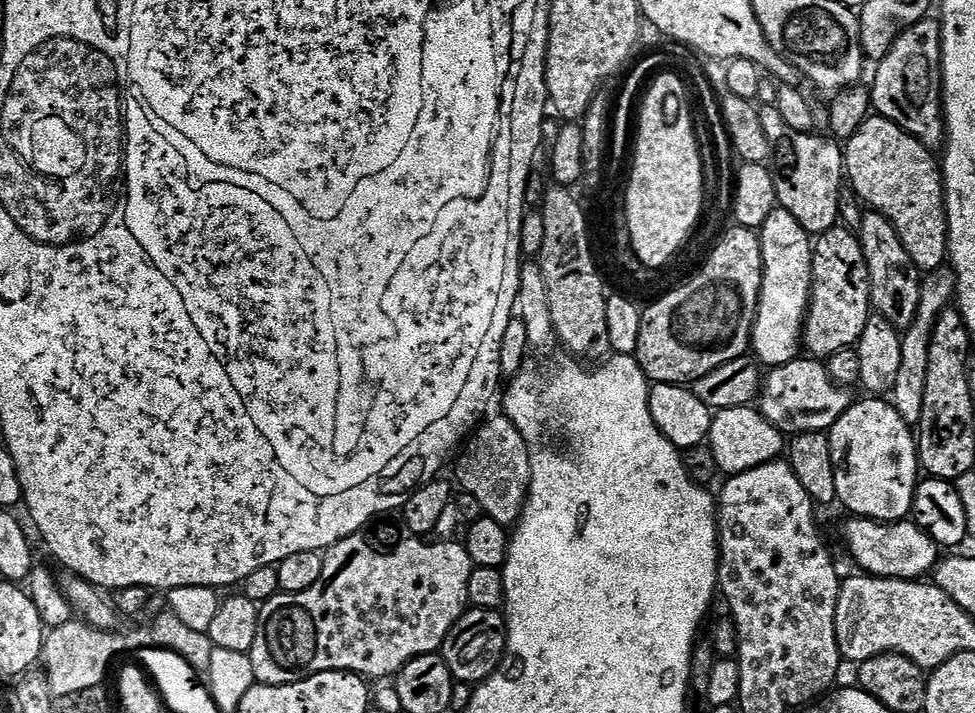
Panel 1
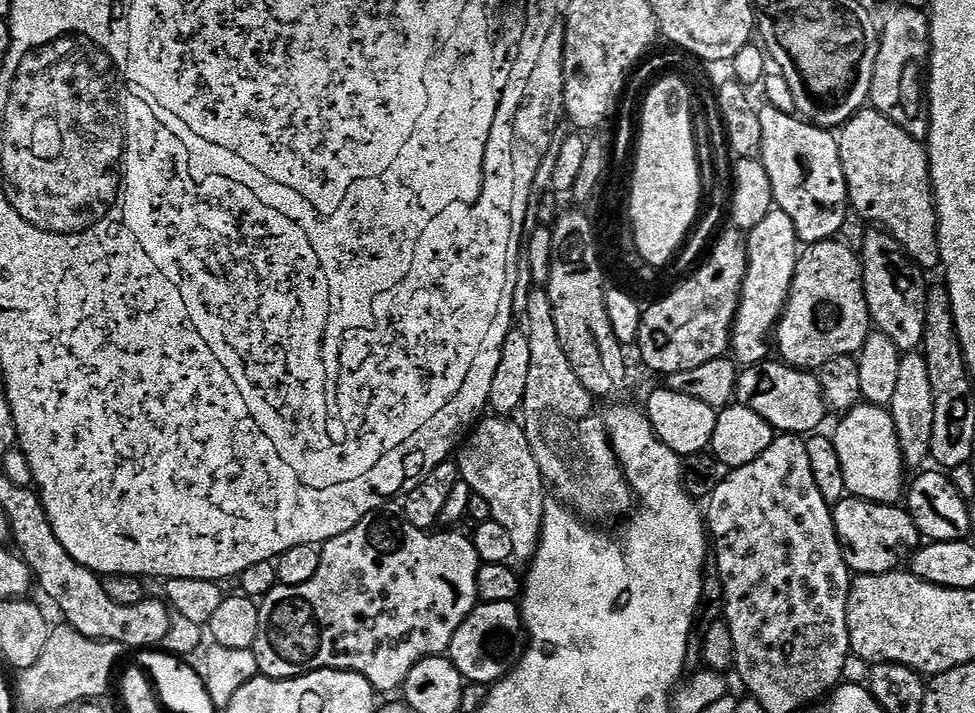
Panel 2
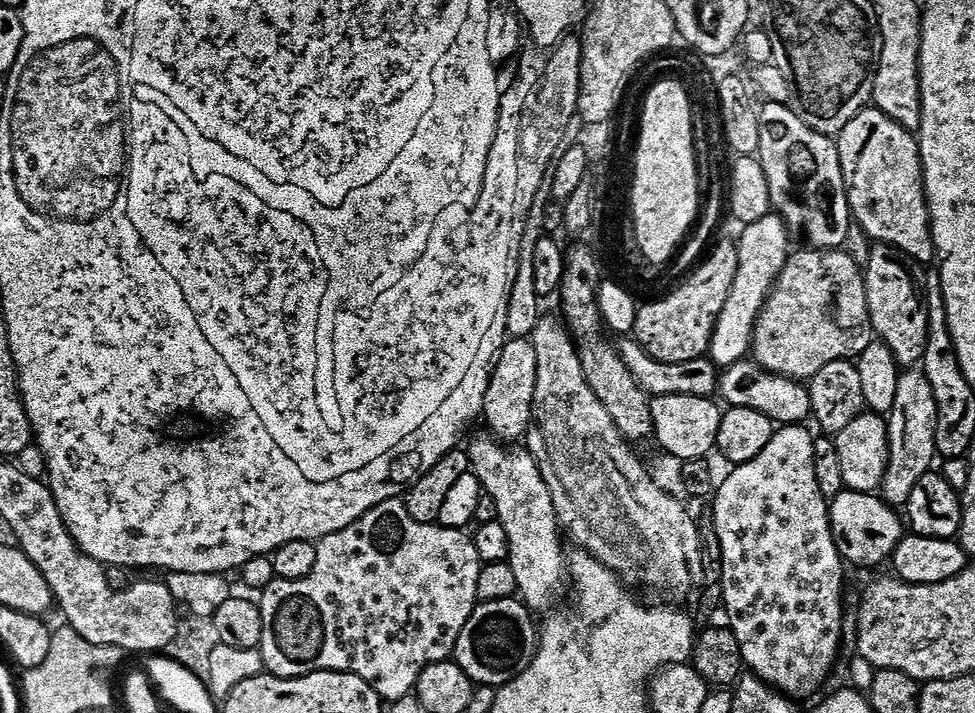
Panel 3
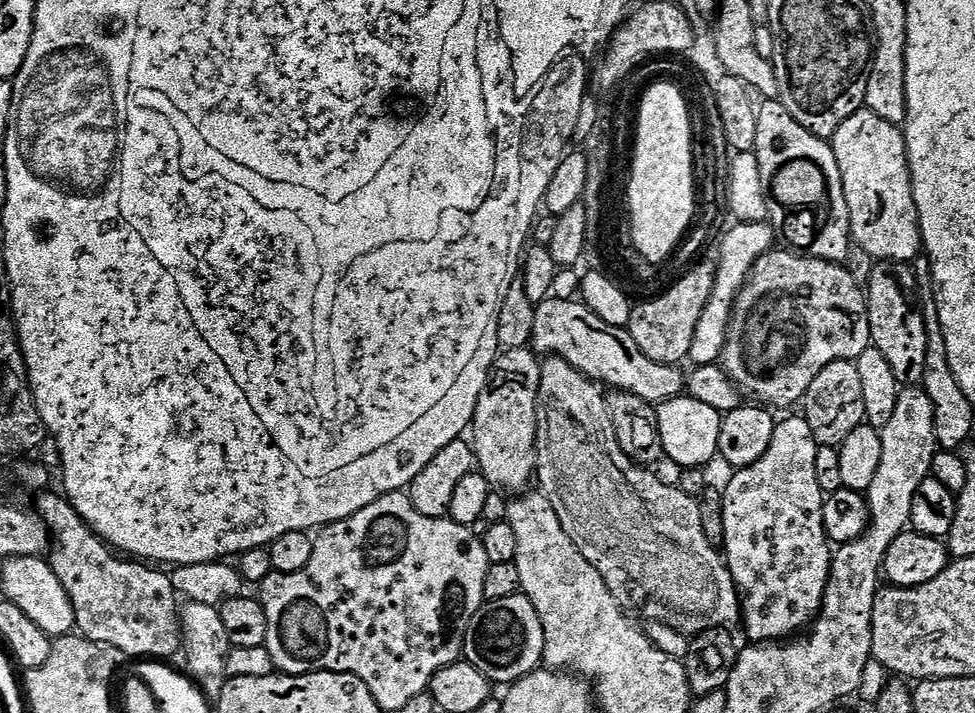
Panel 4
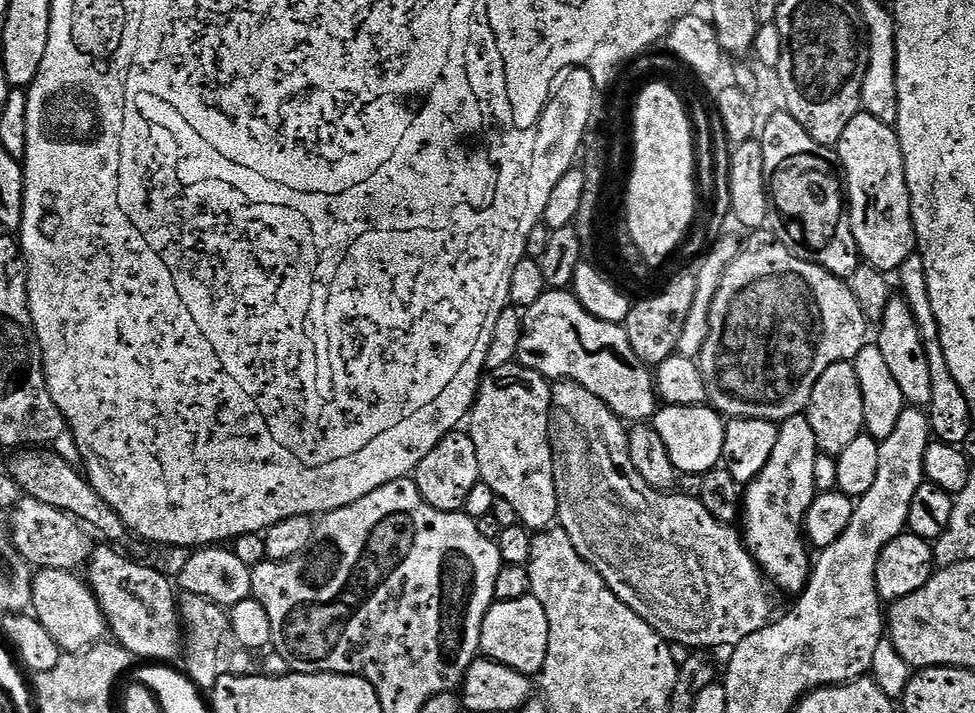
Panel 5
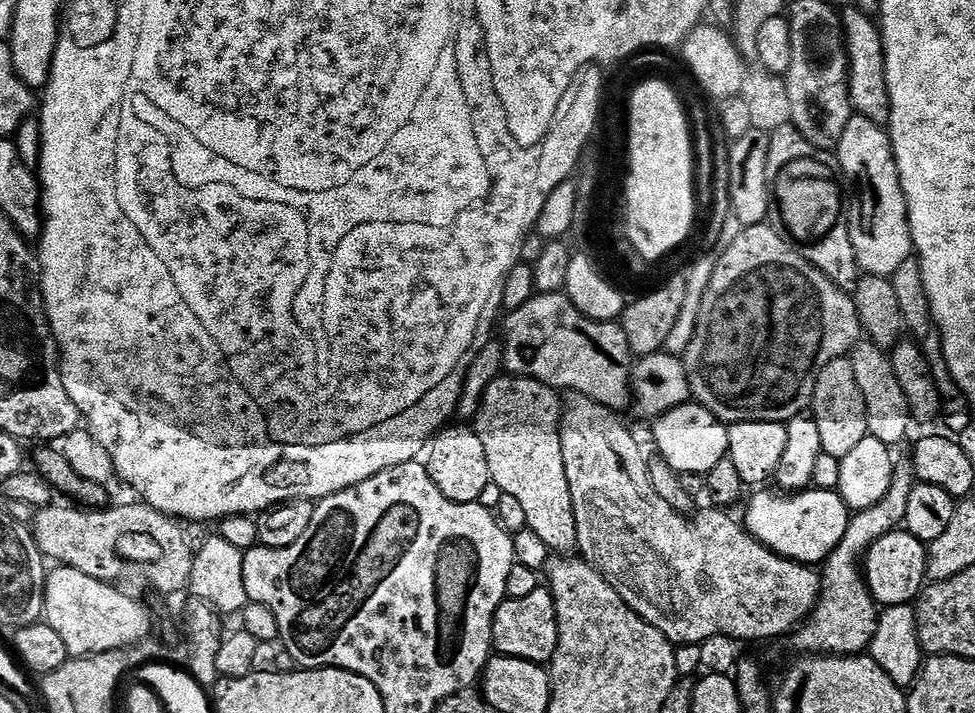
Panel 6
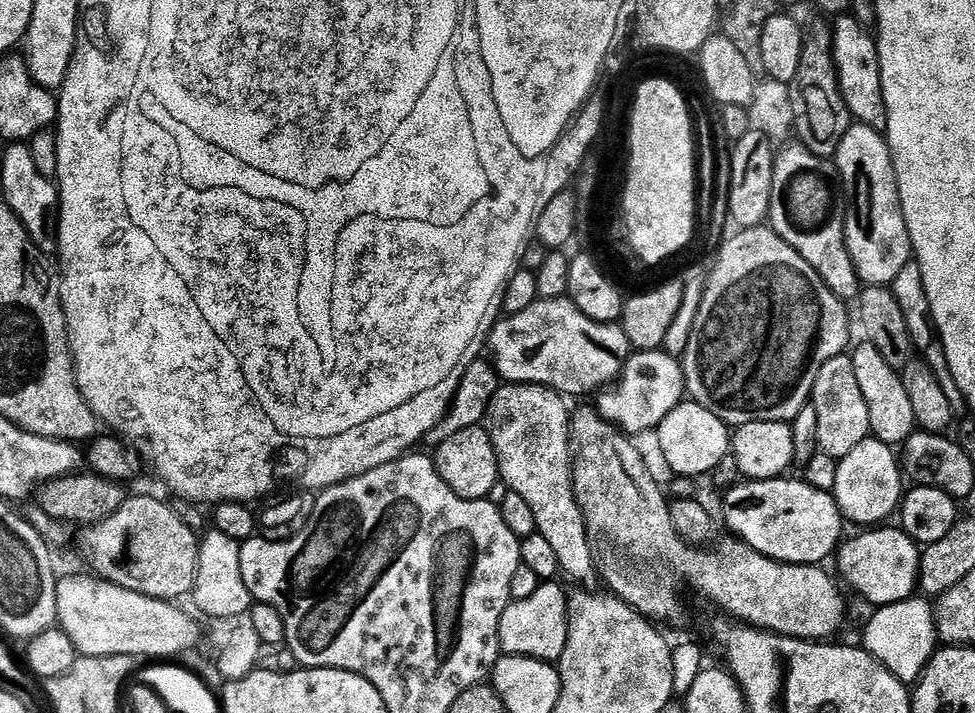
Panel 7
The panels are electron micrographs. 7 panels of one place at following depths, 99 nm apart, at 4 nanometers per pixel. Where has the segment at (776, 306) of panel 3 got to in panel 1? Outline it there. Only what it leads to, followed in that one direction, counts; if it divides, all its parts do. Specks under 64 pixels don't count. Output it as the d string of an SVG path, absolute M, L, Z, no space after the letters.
M837 226L819 233L812 246L812 297L804 318L802 344L812 358L827 358L860 342L872 308L868 267L859 235Z

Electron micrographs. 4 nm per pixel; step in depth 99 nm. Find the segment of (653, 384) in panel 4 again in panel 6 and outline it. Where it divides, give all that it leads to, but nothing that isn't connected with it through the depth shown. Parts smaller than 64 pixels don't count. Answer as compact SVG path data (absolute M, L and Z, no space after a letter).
M561 293L537 294L530 302L526 302L526 306L516 312L507 313L506 319L508 321L504 324L502 359L503 367L509 373L541 380L543 384L557 390L568 388L569 393L580 392L613 410L621 410L620 408L633 403L634 393L631 386L634 357L619 323L591 320L572 305L567 295Z

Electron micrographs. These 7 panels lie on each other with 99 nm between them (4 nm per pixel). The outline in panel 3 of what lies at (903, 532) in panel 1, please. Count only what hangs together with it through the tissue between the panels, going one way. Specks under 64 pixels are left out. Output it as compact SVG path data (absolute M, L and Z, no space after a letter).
M847 490L839 492L830 501L828 517L832 523L832 537L840 551L840 559L849 565L861 564L864 568L872 568L883 560L891 561L896 547L906 535L905 521L901 513L899 516L896 512L899 511L879 495Z

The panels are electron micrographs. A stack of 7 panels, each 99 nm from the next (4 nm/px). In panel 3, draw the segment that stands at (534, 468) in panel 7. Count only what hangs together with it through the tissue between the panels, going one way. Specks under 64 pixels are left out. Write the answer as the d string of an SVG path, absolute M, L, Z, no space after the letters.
M509 339L500 349L496 363L492 366L492 377L486 390L483 423L488 423L487 431L501 442L520 442L527 437L532 419L534 386L538 382L538 358L534 354L531 339Z

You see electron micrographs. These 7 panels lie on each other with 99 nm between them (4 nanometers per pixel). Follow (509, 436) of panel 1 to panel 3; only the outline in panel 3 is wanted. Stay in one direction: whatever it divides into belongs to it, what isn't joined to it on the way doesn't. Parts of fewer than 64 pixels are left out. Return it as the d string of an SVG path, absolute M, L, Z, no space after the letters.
M483 434L472 445L466 448L468 467L476 475L483 488L483 493L494 498L497 506L497 520L502 530L506 530L506 538L510 542L507 564L514 570L514 578L518 578L516 591L533 613L547 613L553 607L552 595L563 586L566 578L566 552L560 549L562 525L556 518L554 498L550 498L550 490L542 478L542 470L538 470L538 462L524 446L509 446L491 434Z

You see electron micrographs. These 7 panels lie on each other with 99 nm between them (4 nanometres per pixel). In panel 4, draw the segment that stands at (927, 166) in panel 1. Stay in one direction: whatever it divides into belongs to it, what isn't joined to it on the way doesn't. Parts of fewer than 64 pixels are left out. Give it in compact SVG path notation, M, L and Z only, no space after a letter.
M861 110L850 118L846 118L846 122L842 122L842 126L838 126L838 130L830 138L830 143L834 150L834 158L838 158L838 170L842 170L842 186L846 190L846 206L850 210L850 226L852 227L854 244L861 247L862 250L866 250L867 254L870 254L876 262L915 261L915 256L921 255L924 239L920 236L920 219L918 218L918 210L916 209L914 194L912 193L912 175L908 165L908 147L904 141L903 131L897 125L886 122L886 118L878 118L878 114Z

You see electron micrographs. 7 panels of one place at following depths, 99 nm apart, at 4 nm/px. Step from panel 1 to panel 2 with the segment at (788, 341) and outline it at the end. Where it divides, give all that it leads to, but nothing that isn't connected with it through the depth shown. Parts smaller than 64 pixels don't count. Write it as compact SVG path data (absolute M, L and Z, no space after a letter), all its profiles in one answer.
M773 207L772 212L766 214L766 218L762 218L762 222L758 222L758 226L754 226L752 231L747 233L746 239L748 242L748 269L740 295L740 308L736 312L736 322L732 326L730 345L731 355L740 366L758 364L762 360L769 359L770 341L773 339L776 323L779 322L785 306L788 305L790 286L796 273L796 261L800 259L802 251L800 239L797 238L794 230L794 222L790 222L790 214L786 214L777 207Z

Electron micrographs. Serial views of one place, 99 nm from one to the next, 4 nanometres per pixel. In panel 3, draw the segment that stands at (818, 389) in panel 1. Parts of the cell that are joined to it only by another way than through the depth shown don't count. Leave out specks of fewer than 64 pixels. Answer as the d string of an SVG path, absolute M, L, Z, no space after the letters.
M745 358L720 372L718 396L724 399L728 408L749 408L766 414L780 426L800 426L812 415L812 403L807 387L801 381L785 376L776 376L756 363L755 359Z

